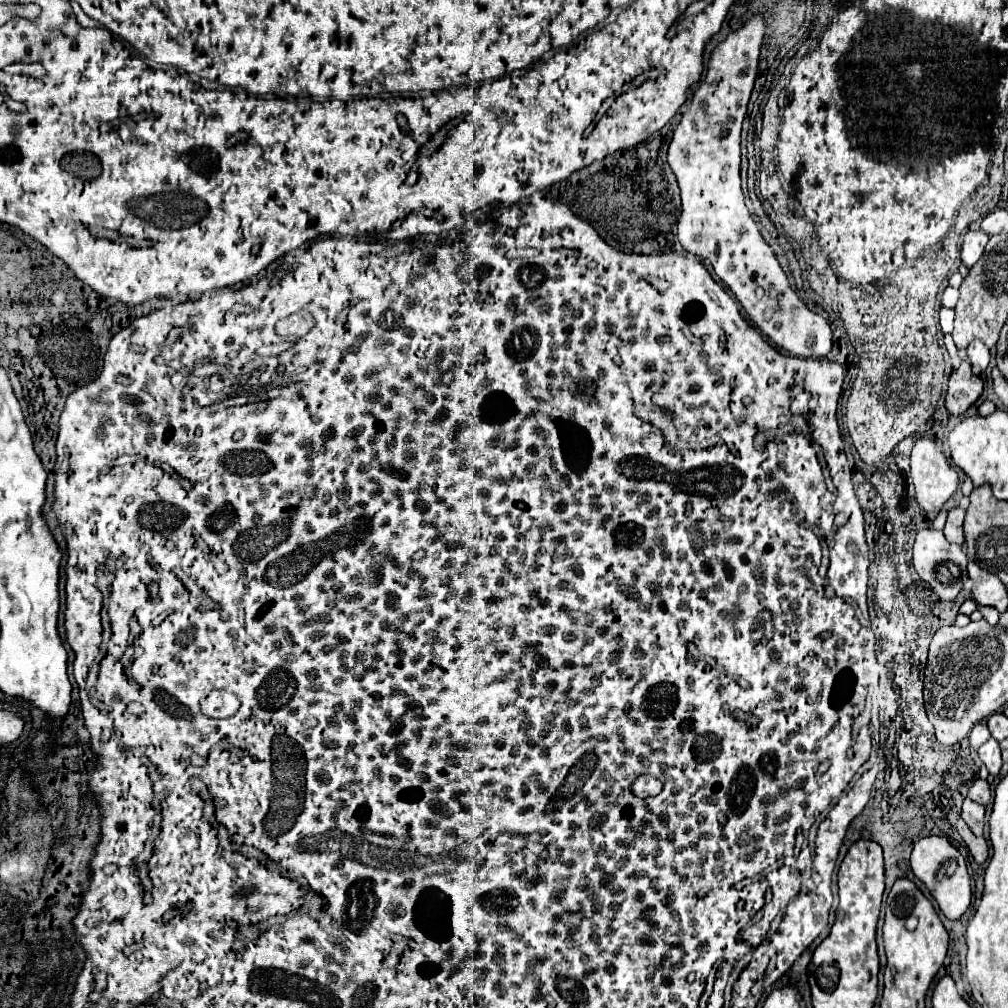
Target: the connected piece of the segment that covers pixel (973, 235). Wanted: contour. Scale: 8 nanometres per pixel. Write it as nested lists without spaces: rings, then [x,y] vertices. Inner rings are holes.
[[[969,231],[965,235],[965,241],[963,241],[963,247],[961,247],[961,259],[967,267],[973,267],[981,255],[983,255],[983,249],[987,245],[989,237],[983,235],[981,231]]]

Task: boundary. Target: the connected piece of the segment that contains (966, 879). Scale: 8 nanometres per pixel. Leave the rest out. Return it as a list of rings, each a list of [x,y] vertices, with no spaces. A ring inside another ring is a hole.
[[[923,837],[915,843],[911,853],[913,873],[927,885],[929,893],[937,901],[939,909],[947,919],[959,919],[971,905],[971,877],[967,873],[967,861],[945,837]]]

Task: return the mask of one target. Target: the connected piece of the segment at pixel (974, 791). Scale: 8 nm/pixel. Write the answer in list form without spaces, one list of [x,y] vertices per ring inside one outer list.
[[[977,779],[973,783],[973,787],[969,789],[969,799],[977,801],[977,803],[983,803],[987,805],[989,799],[991,799],[991,789],[989,789],[989,783],[985,779]]]

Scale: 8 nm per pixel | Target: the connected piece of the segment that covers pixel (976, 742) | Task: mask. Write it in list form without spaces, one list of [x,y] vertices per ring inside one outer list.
[[[981,721],[979,725],[973,727],[973,731],[971,731],[971,735],[969,735],[971,747],[973,747],[973,749],[979,749],[979,747],[989,739],[989,737],[991,737],[991,733],[989,733],[989,729],[987,729],[987,723]]]

